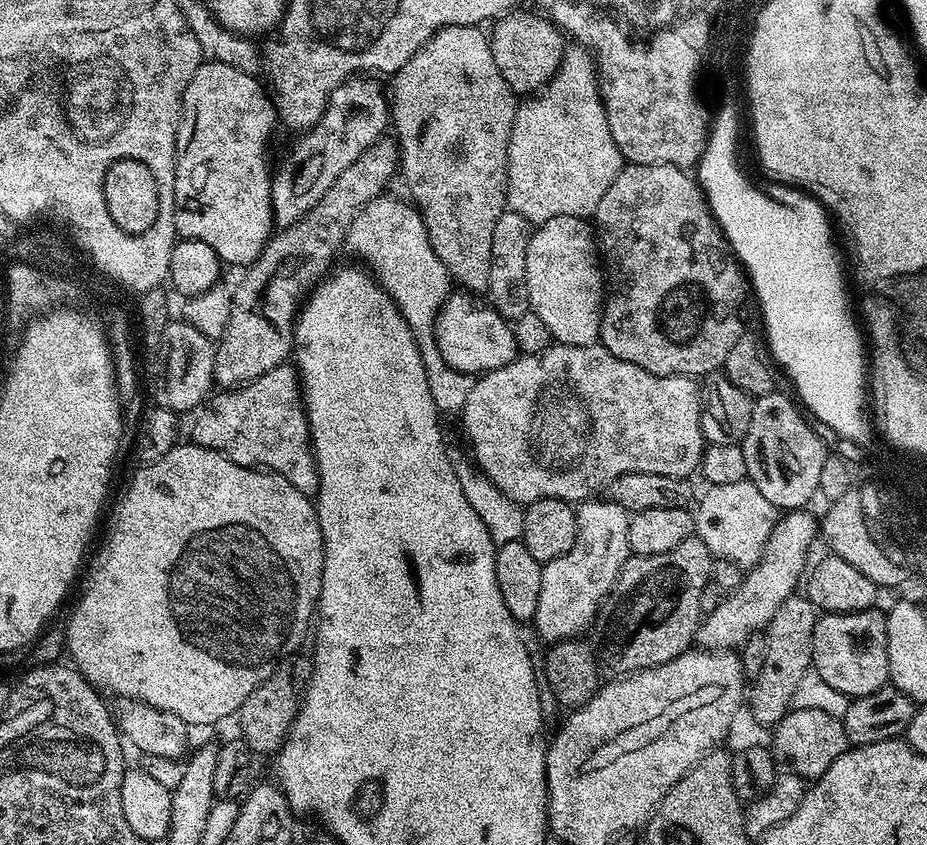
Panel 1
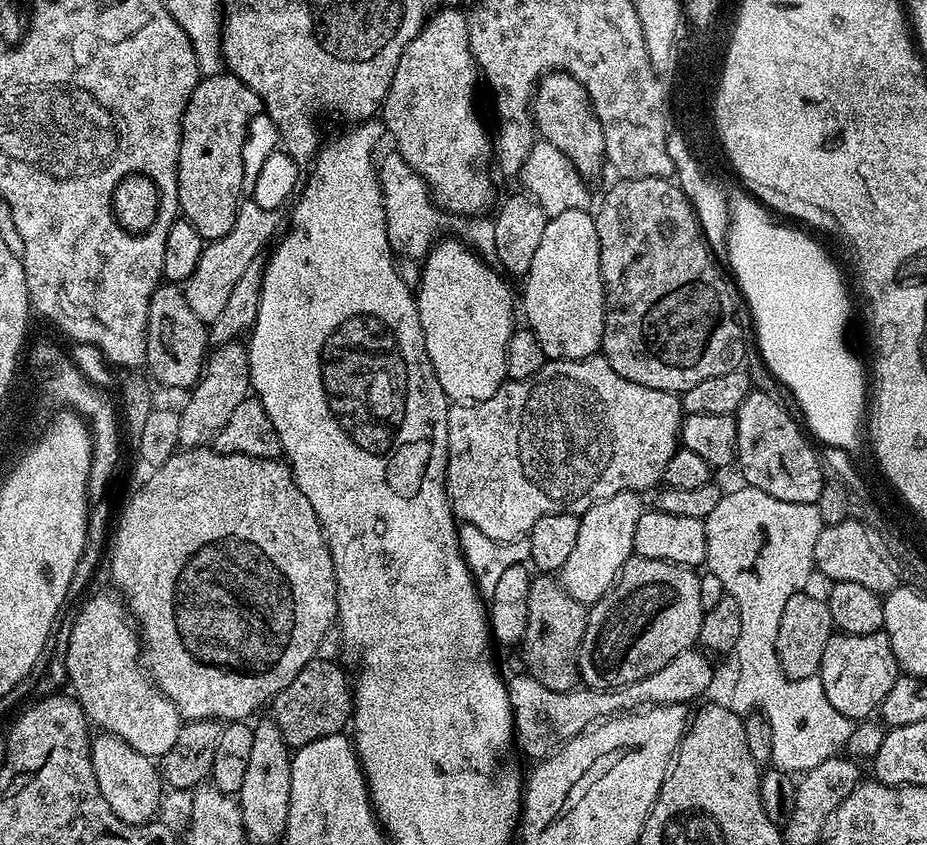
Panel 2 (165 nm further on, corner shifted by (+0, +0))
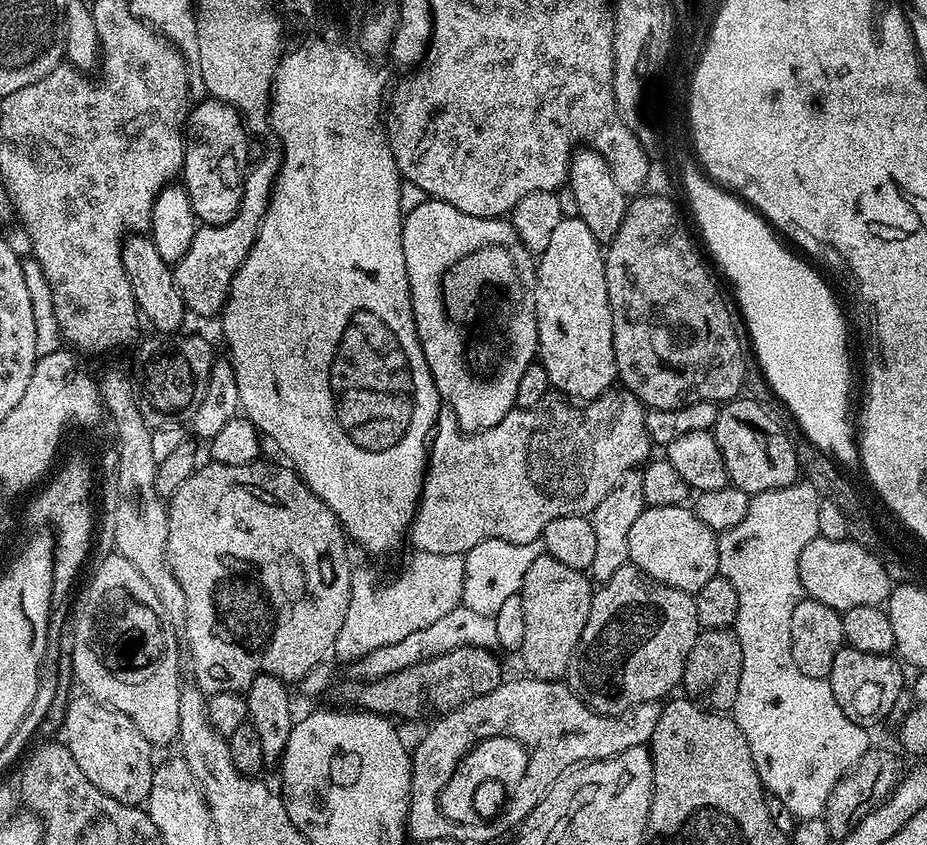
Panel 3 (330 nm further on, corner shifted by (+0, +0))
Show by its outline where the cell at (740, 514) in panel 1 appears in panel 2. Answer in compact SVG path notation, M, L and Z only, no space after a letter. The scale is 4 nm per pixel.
M739 487L733 492L725 491L714 510L710 510L710 514L703 519L708 555L707 571L718 574L724 584L725 593L732 596L740 608L745 609L742 614L742 634L734 649L736 685L732 688L730 707L732 711L741 714L751 713L753 709L759 710L770 726L773 742L771 763L782 772L803 774L837 755L850 738L854 724L838 714L834 706L830 706L830 698L826 698L826 690L822 690L819 675L792 680L784 673L775 655L764 656L764 640L772 642L776 639L776 620L764 612L751 612L751 608L778 610L786 606L786 602L790 602L794 594L809 587L808 579L814 576L814 542L818 542L818 534L826 525L815 504L782 502L782 498L770 498L770 494L757 488Z

